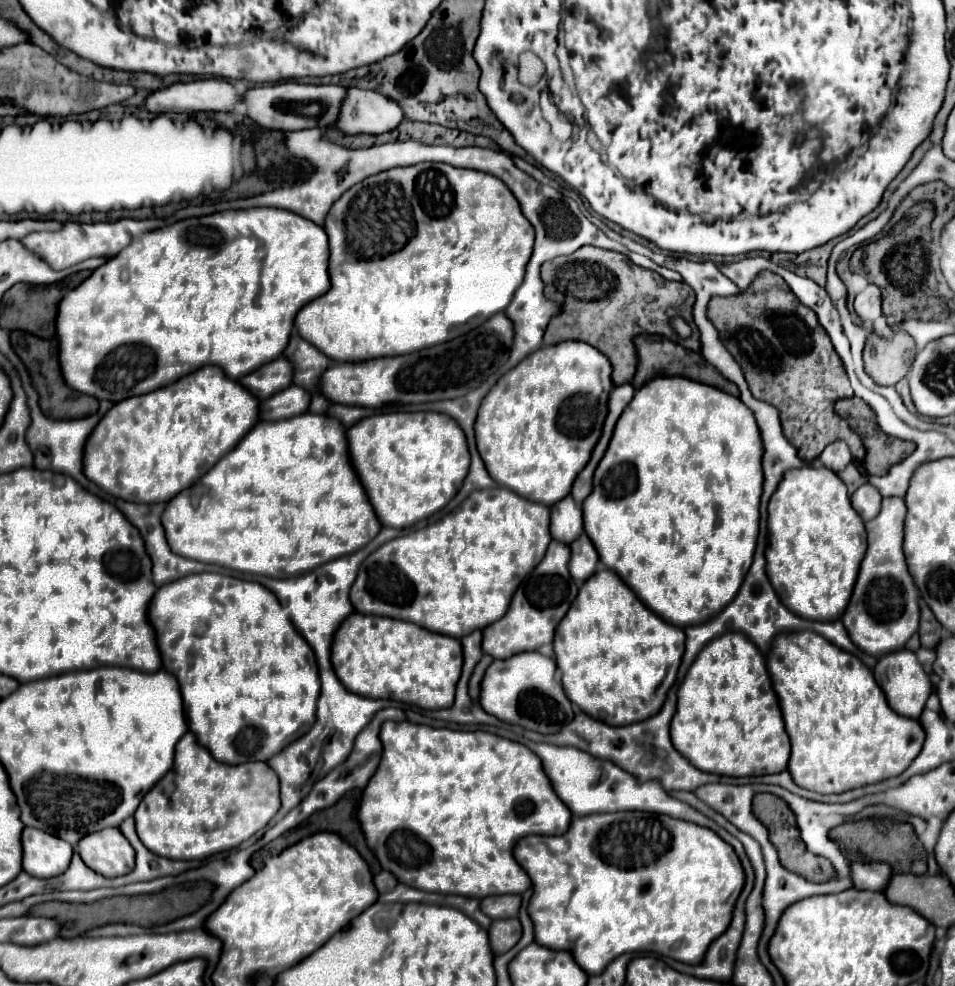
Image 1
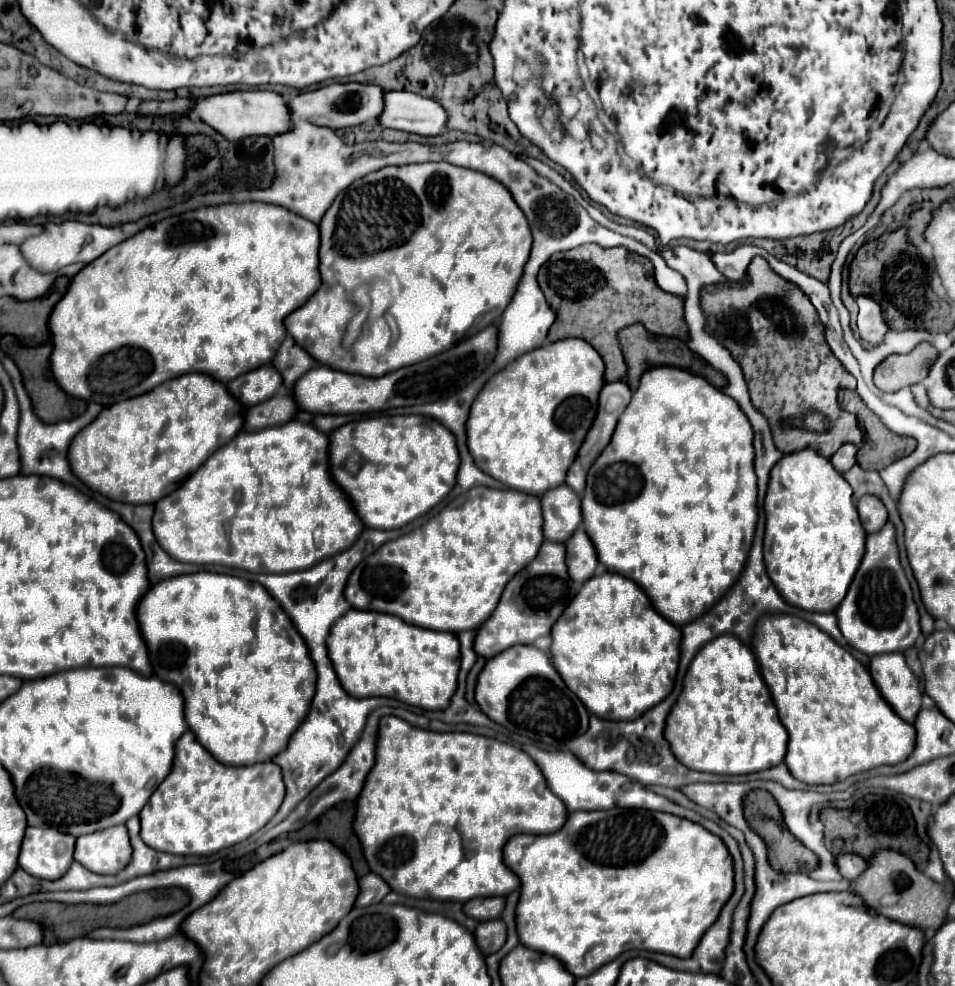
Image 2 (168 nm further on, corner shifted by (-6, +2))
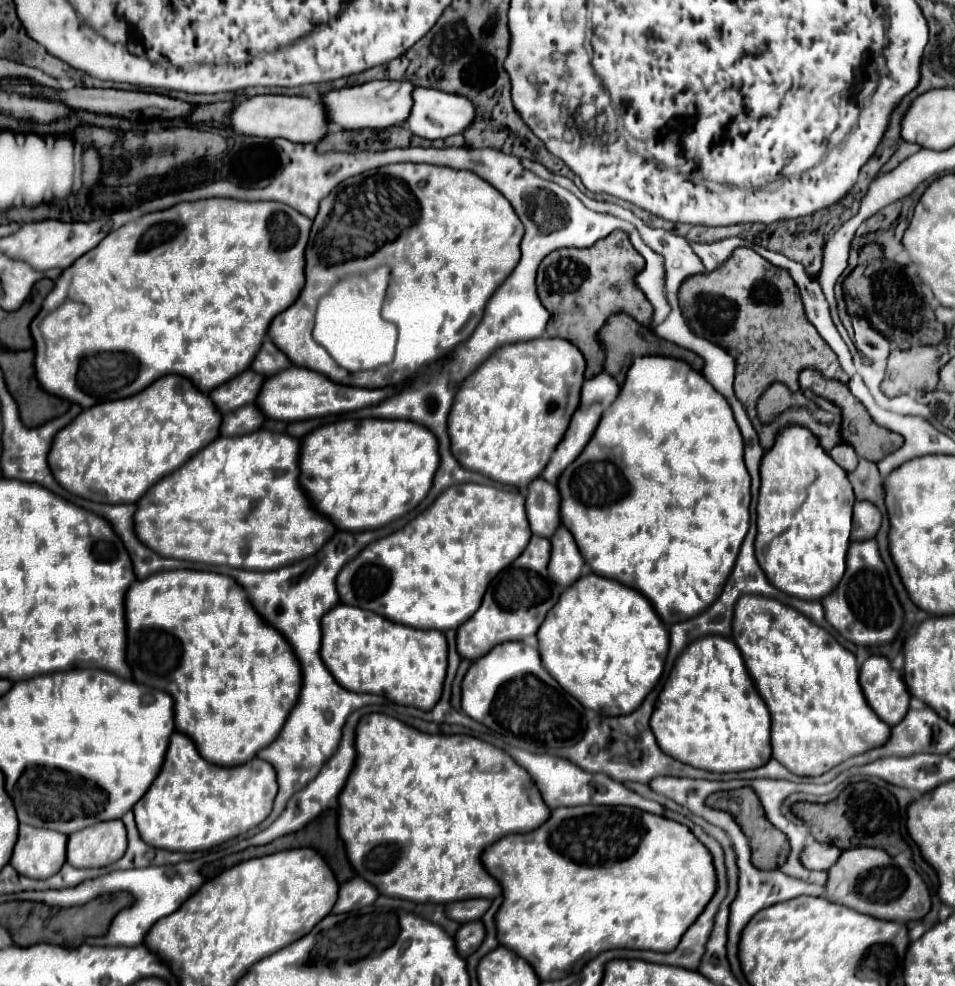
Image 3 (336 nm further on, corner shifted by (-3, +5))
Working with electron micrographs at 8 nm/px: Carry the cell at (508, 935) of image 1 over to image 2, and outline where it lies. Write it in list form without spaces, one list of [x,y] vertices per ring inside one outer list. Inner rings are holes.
[[[500,918],[480,922],[474,934],[476,934],[476,942],[478,942],[478,946],[480,946],[484,956],[490,956],[490,954],[498,952],[504,946],[506,938],[508,938],[506,924]]]

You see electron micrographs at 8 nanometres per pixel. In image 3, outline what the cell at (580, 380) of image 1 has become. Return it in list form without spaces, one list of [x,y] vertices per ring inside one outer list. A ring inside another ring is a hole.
[[[539,337],[533,341],[511,343],[499,347],[485,363],[477,367],[459,387],[451,413],[449,413],[449,439],[451,453],[461,467],[483,473],[495,481],[525,489],[533,479],[541,475],[545,463],[549,463],[559,439],[563,439],[569,419],[579,403],[583,385],[585,359],[581,351],[565,341],[553,337]]]

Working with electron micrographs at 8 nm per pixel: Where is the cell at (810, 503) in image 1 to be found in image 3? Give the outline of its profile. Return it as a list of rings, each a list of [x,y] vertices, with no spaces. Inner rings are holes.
[[[785,425],[761,461],[755,557],[769,583],[799,599],[823,599],[845,573],[855,495],[847,473],[801,425]]]

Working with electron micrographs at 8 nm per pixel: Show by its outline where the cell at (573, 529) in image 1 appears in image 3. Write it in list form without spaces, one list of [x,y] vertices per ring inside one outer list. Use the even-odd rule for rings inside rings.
[[[535,479],[533,483],[529,483],[525,493],[525,511],[533,535],[547,539],[553,537],[553,531],[557,531],[557,527],[561,525],[559,503],[561,497],[557,495],[555,485],[545,483],[545,479]]]

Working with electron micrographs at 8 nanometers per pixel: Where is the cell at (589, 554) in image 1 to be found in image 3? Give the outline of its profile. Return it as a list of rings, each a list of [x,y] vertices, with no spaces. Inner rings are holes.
[[[559,527],[551,537],[551,557],[547,565],[549,577],[553,579],[553,583],[567,587],[581,577],[583,565],[585,561],[577,551],[577,543],[573,535],[569,535],[565,527]]]

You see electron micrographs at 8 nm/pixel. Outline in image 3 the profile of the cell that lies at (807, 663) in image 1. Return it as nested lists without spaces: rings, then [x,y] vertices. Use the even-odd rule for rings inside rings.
[[[743,595],[735,603],[733,641],[739,647],[747,671],[771,713],[771,755],[791,773],[801,777],[821,775],[845,759],[879,747],[885,739],[889,739],[891,727],[877,717],[863,697],[857,681],[859,667],[855,655],[797,609],[771,597]]]

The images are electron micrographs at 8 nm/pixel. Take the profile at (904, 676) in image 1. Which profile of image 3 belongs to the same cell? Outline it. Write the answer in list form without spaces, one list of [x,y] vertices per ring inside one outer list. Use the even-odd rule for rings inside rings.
[[[871,655],[863,661],[859,685],[867,703],[887,725],[897,725],[909,711],[911,695],[899,671],[881,655]]]

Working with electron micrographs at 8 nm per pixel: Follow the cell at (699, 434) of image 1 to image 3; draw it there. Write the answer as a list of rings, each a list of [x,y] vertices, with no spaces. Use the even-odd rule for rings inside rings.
[[[635,357],[633,359],[633,365],[627,371],[627,379],[621,391],[617,399],[609,405],[609,409],[605,409],[593,433],[593,439],[585,445],[581,455],[569,467],[565,467],[565,471],[559,475],[559,481],[557,481],[557,489],[561,495],[561,523],[575,537],[585,563],[593,569],[593,573],[609,579],[617,579],[619,583],[625,583],[627,587],[645,595],[653,603],[655,611],[661,615],[665,625],[673,625],[673,623],[679,623],[681,619],[691,619],[693,615],[699,615],[701,611],[705,611],[705,607],[709,607],[709,603],[713,603],[713,599],[717,599],[717,595],[721,595],[725,579],[733,571],[737,551],[749,529],[749,503],[751,503],[749,485],[751,485],[751,479],[743,463],[743,439],[741,439],[741,433],[737,431],[737,423],[733,419],[729,403],[723,399],[719,391],[711,387],[711,383],[701,373],[693,371],[689,363],[681,359],[671,359],[671,357]],[[623,467],[633,467],[633,475],[643,477],[643,481],[635,489],[629,487]]]

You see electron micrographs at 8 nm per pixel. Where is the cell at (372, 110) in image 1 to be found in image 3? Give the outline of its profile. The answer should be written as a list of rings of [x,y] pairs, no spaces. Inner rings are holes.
[[[417,87],[413,91],[413,99],[415,99],[415,103],[413,103],[411,119],[407,119],[405,127],[419,137],[445,139],[449,135],[463,133],[465,127],[469,127],[475,121],[475,107],[465,95],[455,95],[455,93],[445,93],[445,91],[439,91],[439,89]]]

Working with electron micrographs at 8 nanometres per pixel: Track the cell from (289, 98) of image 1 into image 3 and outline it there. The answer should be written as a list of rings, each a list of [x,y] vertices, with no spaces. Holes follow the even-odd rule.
[[[369,81],[355,87],[329,91],[321,97],[331,123],[343,129],[387,129],[393,125],[405,125],[413,107],[413,85],[407,81]],[[385,91],[395,91],[387,95]]]

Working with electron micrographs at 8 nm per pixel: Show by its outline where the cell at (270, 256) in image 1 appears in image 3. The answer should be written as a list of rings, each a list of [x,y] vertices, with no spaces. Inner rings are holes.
[[[201,199],[193,203],[177,203],[165,211],[141,215],[139,219],[111,231],[93,251],[85,253],[59,275],[53,291],[45,297],[41,311],[31,323],[31,335],[35,341],[35,375],[39,385],[55,397],[73,401],[83,409],[89,409],[97,403],[135,395],[161,375],[169,373],[177,373],[191,379],[201,393],[209,393],[213,387],[227,383],[233,375],[239,375],[249,367],[253,355],[257,355],[257,347],[261,347],[263,339],[267,337],[267,327],[273,321],[273,317],[285,311],[285,307],[289,307],[301,293],[301,287],[305,283],[303,251],[309,239],[311,223],[311,219],[307,219],[293,207],[275,201],[249,203],[235,199]]]

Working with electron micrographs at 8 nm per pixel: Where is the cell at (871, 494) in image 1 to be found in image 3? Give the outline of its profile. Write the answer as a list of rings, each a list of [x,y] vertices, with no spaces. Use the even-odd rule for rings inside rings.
[[[857,501],[853,509],[853,531],[851,541],[873,539],[881,527],[881,513],[869,501]]]

